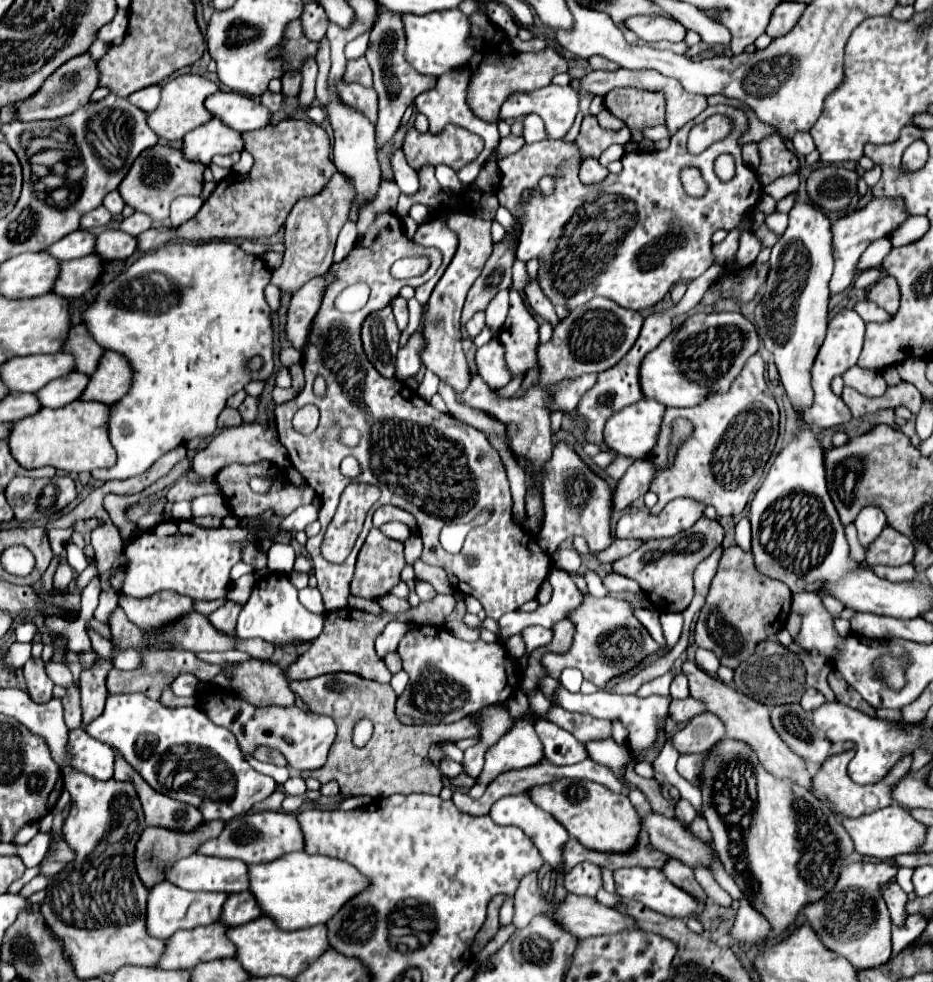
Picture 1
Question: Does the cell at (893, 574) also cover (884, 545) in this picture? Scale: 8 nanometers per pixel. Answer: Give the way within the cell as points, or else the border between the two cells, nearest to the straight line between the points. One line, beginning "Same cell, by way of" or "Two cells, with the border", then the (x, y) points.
Two cells, with the border (865, 560), (866, 563), (868, 563), (868, 565), (871, 566), (885, 565), (888, 567), (899, 567), (911, 563)

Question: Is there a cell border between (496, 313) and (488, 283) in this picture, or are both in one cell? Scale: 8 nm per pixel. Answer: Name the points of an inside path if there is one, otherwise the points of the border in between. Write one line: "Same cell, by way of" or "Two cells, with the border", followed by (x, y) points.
Two cells, with the border (485, 312), (485, 310), (488, 308), (488, 305), (490, 304), (490, 301), (492, 301), (492, 299), (494, 299), (494, 297), (500, 291), (509, 290)

